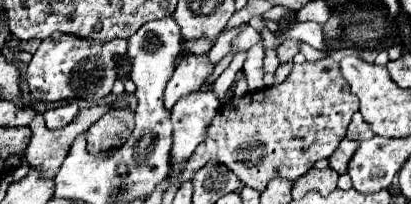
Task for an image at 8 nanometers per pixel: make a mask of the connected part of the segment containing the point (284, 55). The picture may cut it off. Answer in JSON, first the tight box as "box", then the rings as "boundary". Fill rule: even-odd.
{"box":[277,41,299,63],"boundary":[[[285,41],[285,43],[277,49],[277,57],[279,57],[281,63],[291,61],[297,53],[299,53],[299,41]]]}

